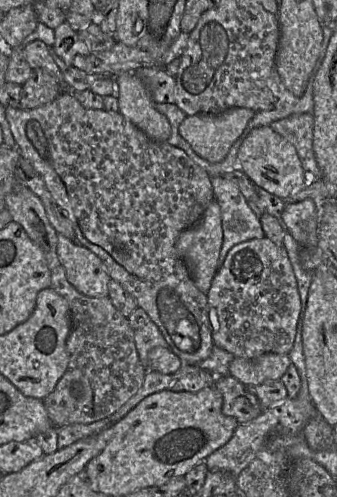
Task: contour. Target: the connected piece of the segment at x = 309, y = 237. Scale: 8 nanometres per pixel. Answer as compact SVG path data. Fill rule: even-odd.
M312 199L286 203L279 218L285 232L290 232L302 248L318 248L317 208Z

